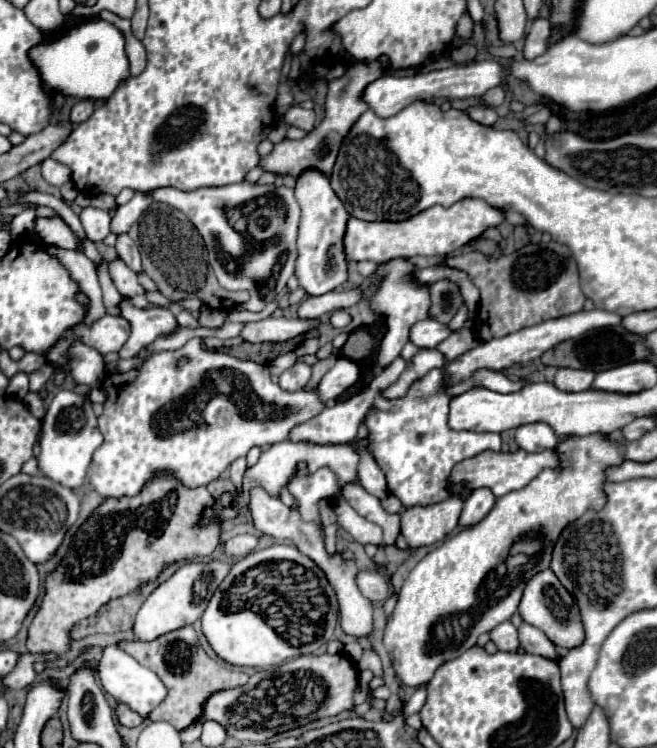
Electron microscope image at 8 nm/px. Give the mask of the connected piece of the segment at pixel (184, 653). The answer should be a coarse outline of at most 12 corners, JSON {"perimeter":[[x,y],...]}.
{"perimeter":[[193,626],[153,642],[121,642],[169,696],[149,718],[177,730],[217,690],[243,686],[201,648]]}

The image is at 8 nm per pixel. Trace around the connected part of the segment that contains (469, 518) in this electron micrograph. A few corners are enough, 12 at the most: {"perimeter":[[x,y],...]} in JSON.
{"perimeter":[[477,488],[463,506],[459,522],[481,522],[495,504],[489,488]]}

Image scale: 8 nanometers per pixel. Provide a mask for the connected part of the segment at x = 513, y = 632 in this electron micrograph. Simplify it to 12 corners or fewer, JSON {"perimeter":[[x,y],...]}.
{"perimeter":[[501,622],[489,632],[499,650],[515,652],[519,648],[517,628]]}

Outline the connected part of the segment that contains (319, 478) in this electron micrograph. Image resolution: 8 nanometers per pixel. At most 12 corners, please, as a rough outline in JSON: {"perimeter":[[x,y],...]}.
{"perimeter":[[297,464],[287,484],[305,522],[321,522],[319,502],[341,490],[331,468]]}

